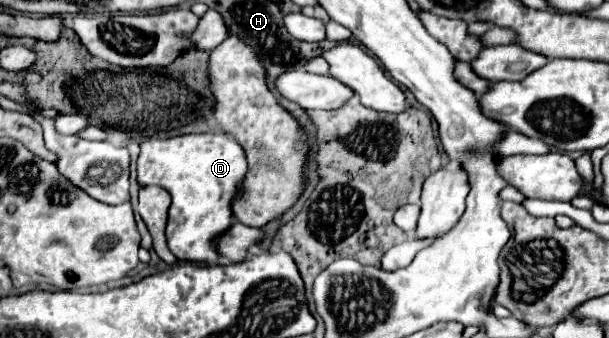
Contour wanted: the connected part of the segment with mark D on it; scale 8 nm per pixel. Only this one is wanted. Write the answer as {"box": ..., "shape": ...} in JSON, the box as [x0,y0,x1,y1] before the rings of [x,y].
{"box":[138,133,248,263],"shape":[[[190,133],[178,137],[149,137],[143,140],[138,155],[138,183],[158,185],[171,195],[165,235],[170,251],[184,261],[212,261],[218,263],[218,253],[214,249],[214,237],[230,227],[232,211],[230,201],[238,193],[238,185],[244,179],[248,165],[242,147],[226,133]]]}

